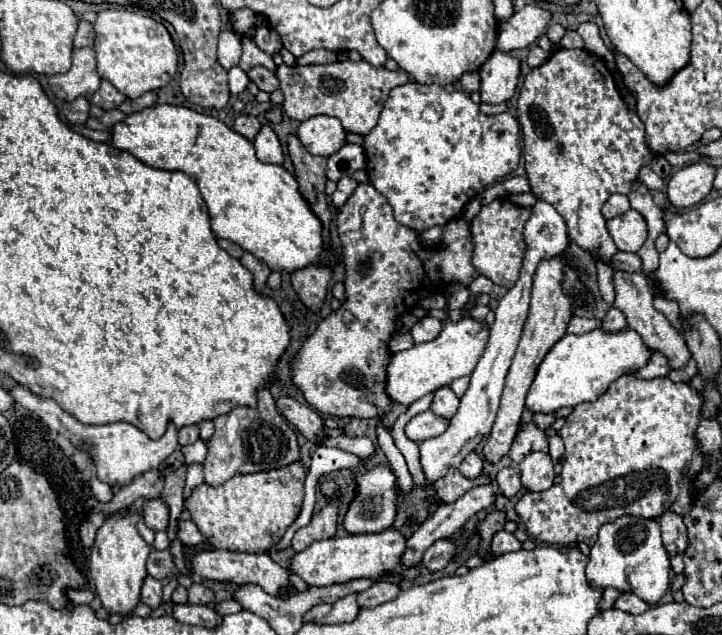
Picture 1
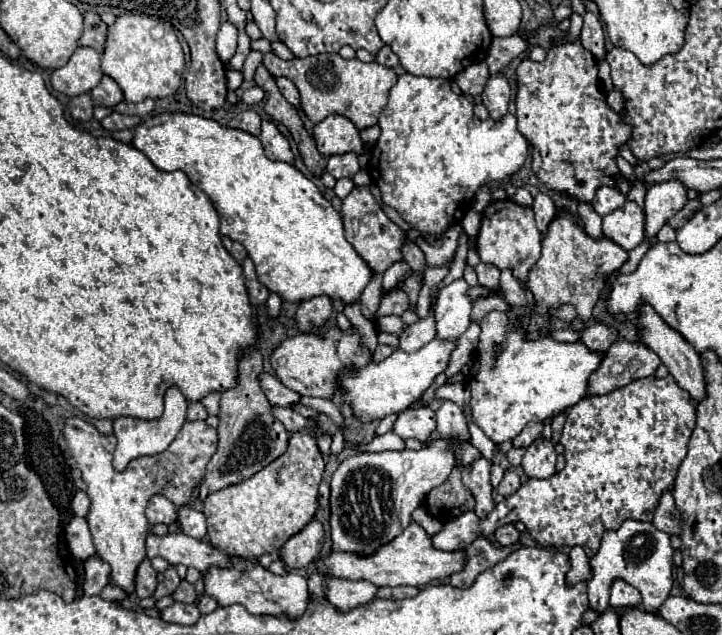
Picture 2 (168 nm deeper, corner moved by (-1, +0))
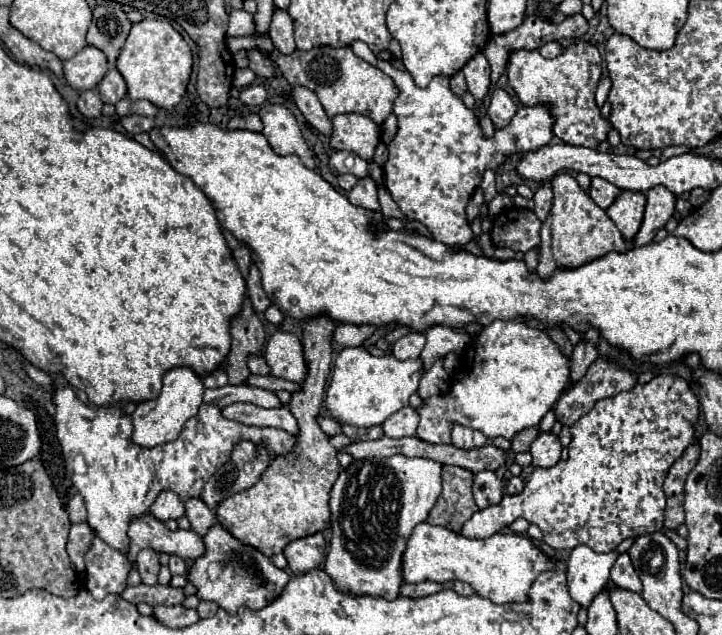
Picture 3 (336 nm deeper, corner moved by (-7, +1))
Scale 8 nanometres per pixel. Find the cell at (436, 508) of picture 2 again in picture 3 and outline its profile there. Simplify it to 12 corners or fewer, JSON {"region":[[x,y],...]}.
{"region":[[442,467],[430,525],[458,531],[478,511],[472,473]]}

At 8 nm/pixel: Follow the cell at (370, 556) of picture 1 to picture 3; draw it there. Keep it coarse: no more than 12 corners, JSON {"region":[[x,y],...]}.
{"region":[[414,527],[404,583],[460,579],[526,601],[552,561],[524,535]]}

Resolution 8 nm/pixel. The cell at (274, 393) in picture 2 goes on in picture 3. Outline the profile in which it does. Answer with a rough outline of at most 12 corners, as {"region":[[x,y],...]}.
{"region":[[250,357],[248,367],[254,375],[270,375],[264,357]]}

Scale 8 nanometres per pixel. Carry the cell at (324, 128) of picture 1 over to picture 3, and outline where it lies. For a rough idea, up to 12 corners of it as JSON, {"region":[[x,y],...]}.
{"region":[[360,113],[332,119],[332,149],[372,159],[380,127]]}

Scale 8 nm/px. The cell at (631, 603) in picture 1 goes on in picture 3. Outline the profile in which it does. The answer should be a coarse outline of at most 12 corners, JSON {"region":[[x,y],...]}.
{"region":[[628,553],[610,571],[610,583],[632,593],[642,591]]}

